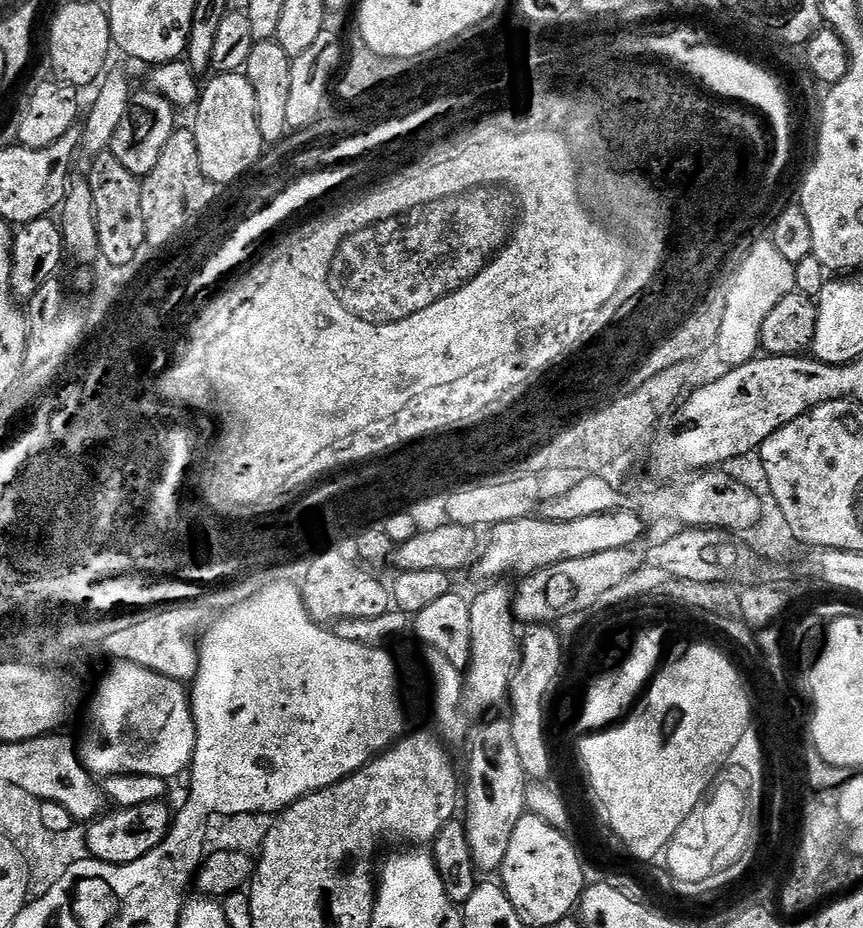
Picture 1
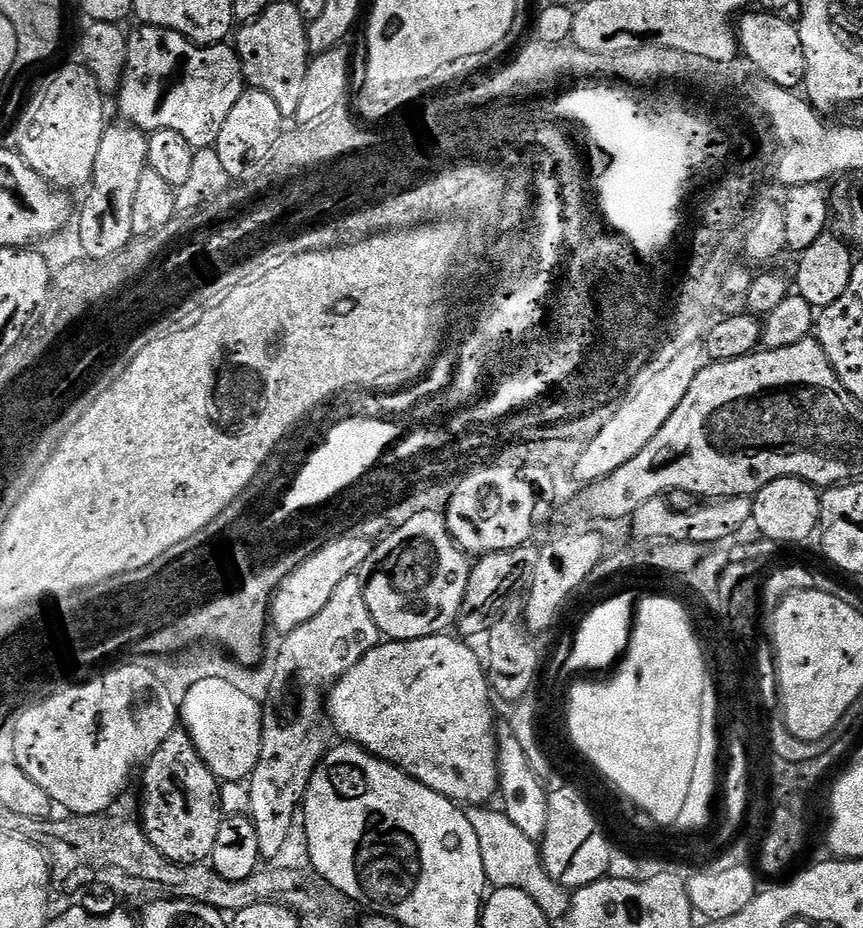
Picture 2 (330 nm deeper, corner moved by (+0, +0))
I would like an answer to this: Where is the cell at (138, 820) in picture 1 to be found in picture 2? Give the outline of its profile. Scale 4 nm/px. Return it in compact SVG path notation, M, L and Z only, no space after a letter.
M183 730L171 732L158 746L156 753L143 765L144 781L140 784L140 816L146 838L166 859L175 864L203 864L214 850L214 837L222 819L218 799L218 781L216 775L204 764L204 759L196 755L196 748L191 744L188 733Z

